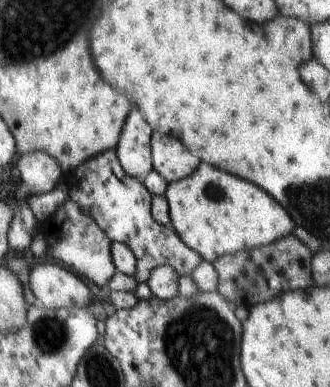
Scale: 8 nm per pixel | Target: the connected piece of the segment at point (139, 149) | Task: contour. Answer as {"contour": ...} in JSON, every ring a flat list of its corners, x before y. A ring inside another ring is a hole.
{"contour":[[133,104,125,119,115,152,125,174,129,174,141,182,153,170,151,138,151,126,147,124,141,110]]}

